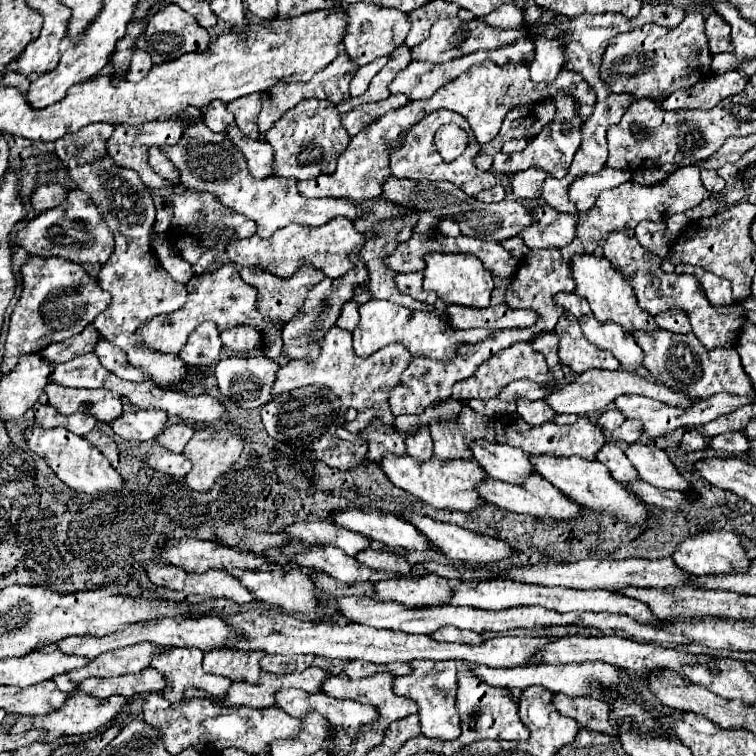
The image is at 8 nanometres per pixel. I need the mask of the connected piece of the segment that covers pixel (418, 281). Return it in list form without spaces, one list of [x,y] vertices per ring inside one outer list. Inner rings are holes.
[[[414,272],[414,274],[398,274],[394,278],[398,290],[402,294],[408,294],[412,296],[414,300],[418,302],[424,302],[428,306],[434,306],[434,302],[438,300],[438,294],[432,292],[432,290],[424,290],[422,288],[422,280],[424,280],[424,274],[422,272]]]

